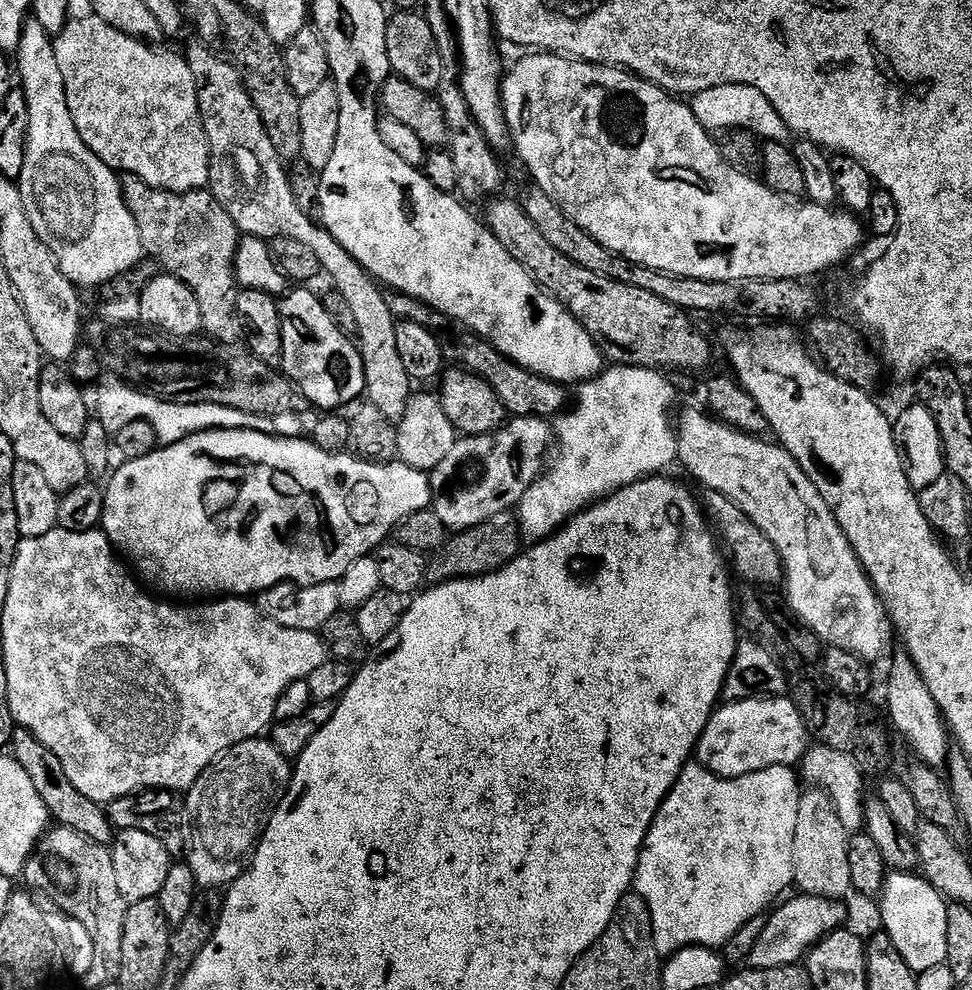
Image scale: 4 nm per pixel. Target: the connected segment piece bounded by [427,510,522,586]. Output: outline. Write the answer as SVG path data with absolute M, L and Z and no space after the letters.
M515 511L494 514L486 522L473 528L457 531L444 541L444 547L428 560L429 585L445 584L447 580L464 580L468 576L485 576L509 564L522 551L520 521Z

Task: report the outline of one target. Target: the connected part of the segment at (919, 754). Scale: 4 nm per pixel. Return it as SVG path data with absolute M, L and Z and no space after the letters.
M900 654L893 662L892 673L888 676L888 716L892 719L893 726L904 735L905 742L913 748L911 751L915 759L937 770L947 765L950 729L944 723L938 702L934 702L934 694L930 694L930 686L907 654Z

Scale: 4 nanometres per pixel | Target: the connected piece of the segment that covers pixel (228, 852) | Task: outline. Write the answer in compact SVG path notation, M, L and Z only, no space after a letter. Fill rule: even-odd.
M257 738L238 742L220 759L212 763L186 792L186 831L188 851L186 863L194 870L197 885L204 890L220 890L231 885L232 881L244 873L252 863L252 856L270 818L280 810L282 798L287 794L292 781L294 764L282 754L278 746L268 738Z

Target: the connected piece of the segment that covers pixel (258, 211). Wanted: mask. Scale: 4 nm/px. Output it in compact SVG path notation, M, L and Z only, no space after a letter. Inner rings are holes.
M195 42L184 52L184 57L190 66L191 74L195 78L195 88L198 90L198 106L203 128L206 130L208 149L211 151L210 178L208 179L208 190L234 218L237 228L244 236L256 236L260 240L281 240L290 238L294 242L303 242L310 250L314 250L314 258L317 265L326 275L332 279L331 287L346 298L350 310L354 313L356 323L355 339L358 341L360 357L364 362L364 373L366 374L366 400L367 403L378 406L386 418L399 422L406 414L406 406L414 395L414 381L410 374L406 374L406 365L402 362L402 354L398 352L398 334L396 333L397 319L390 314L390 306L385 289L356 261L342 246L333 238L323 223L317 222L303 212L298 204L298 198L293 194L287 167L280 159L270 136L266 132L265 123L261 115L253 105L253 99L245 88L244 80L240 76L231 61L225 62L213 52L209 45L202 42Z

